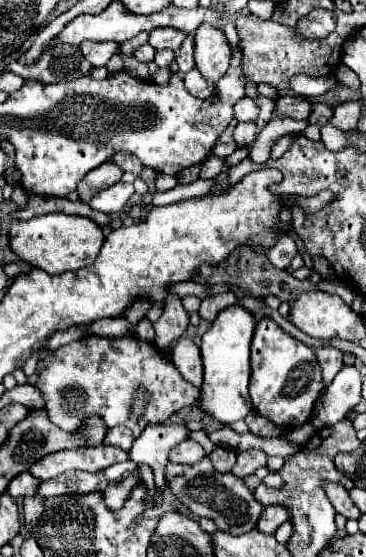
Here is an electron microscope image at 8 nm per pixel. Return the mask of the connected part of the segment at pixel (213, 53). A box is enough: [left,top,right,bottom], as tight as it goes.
[194,24,232,82]

